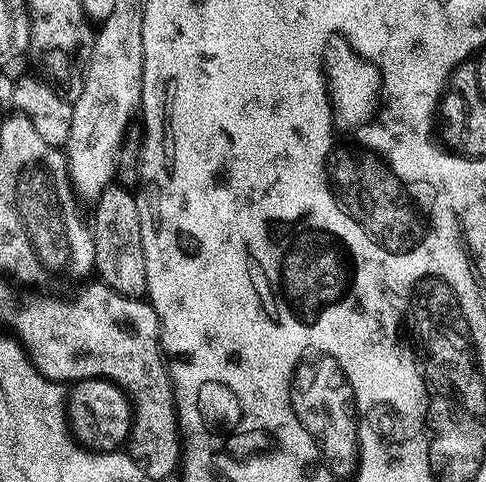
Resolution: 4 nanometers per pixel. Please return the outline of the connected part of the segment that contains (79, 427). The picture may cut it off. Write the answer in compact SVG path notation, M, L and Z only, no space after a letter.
M78 380L66 396L68 425L81 447L91 452L115 452L127 445L132 435L132 401L109 380Z

